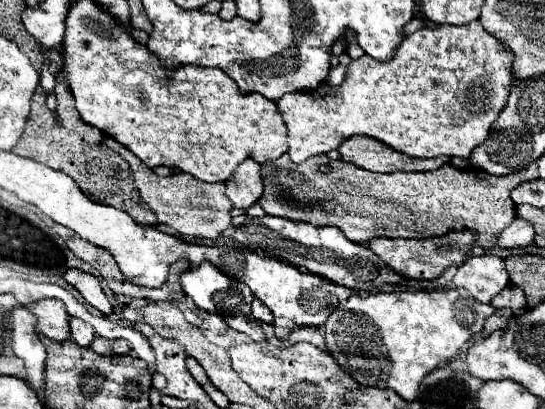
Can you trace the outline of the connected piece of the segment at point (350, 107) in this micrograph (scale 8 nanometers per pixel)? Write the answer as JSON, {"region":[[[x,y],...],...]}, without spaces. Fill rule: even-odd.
{"region":[[[481,20],[461,26],[421,28],[407,36],[387,62],[377,62],[367,54],[351,60],[341,86],[321,84],[317,90],[281,96],[275,104],[287,126],[288,154],[299,164],[315,154],[337,150],[343,140],[355,134],[365,134],[415,158],[435,158],[441,154],[469,158],[473,148],[487,140],[493,122],[507,106],[513,84],[513,60],[515,54],[509,46],[503,44],[503,40],[495,40],[495,36],[483,28]]]}

